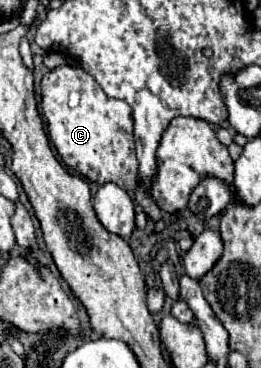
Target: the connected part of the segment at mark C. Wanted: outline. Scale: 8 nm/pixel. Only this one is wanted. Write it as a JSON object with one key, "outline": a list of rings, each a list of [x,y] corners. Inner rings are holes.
{"outline":[[[59,65],[41,79],[41,115],[51,143],[69,169],[97,185],[113,181],[135,199],[137,159],[131,107],[125,101],[107,97],[85,69]]]}

